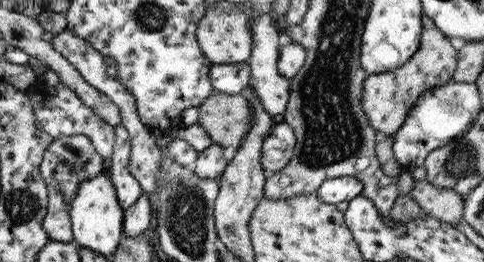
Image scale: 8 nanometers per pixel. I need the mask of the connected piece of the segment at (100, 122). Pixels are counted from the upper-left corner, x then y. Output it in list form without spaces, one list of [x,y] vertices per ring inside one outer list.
[[[38,77],[25,91],[32,104],[32,113],[35,115],[37,127],[51,135],[54,140],[60,139],[62,136],[86,136],[91,141],[95,152],[103,157],[105,162],[108,162],[113,154],[116,141],[114,127],[96,115],[91,107],[83,104],[76,92],[68,89],[63,83],[59,82],[58,85],[48,87],[40,78]]]

